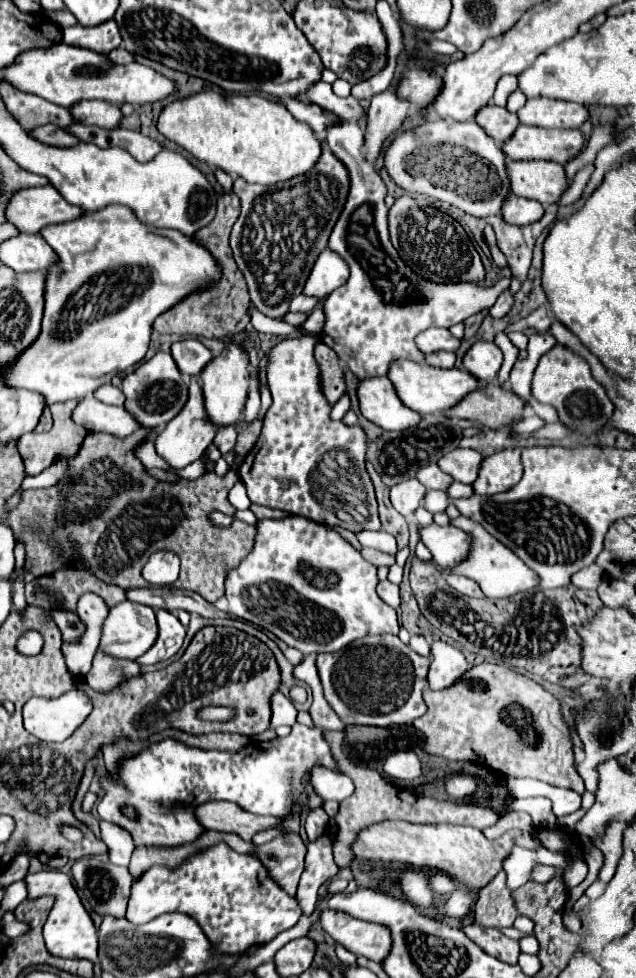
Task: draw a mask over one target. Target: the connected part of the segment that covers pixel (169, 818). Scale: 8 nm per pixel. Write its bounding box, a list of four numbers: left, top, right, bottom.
[98,656,344,846]

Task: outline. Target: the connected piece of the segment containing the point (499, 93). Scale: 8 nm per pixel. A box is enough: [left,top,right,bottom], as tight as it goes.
[492,76,518,106]

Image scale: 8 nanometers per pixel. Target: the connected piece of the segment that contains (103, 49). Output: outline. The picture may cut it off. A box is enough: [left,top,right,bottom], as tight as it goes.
[62,20,120,54]

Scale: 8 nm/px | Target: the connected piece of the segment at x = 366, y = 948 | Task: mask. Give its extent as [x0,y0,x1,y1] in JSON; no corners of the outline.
[320,908,390,962]

